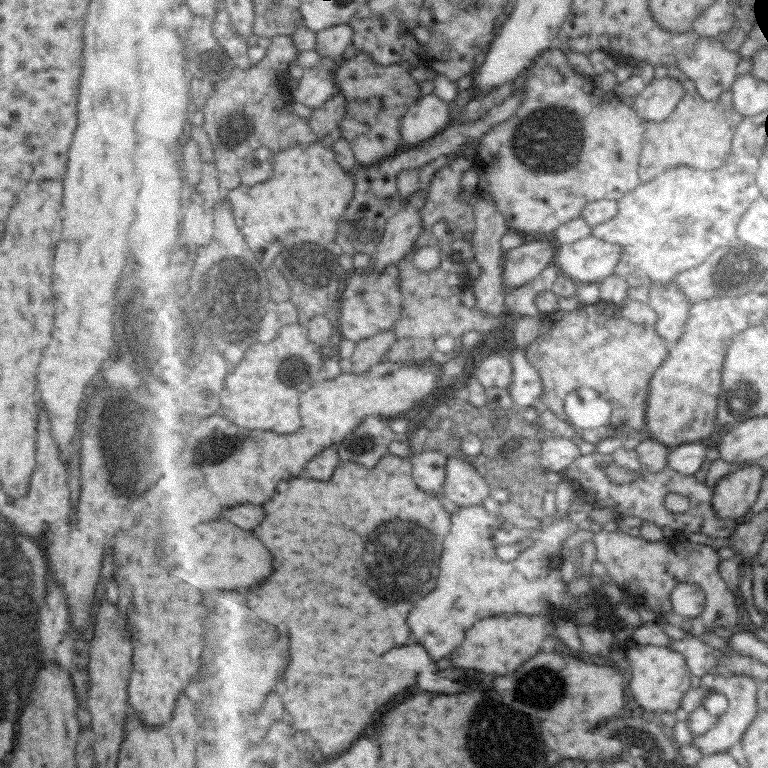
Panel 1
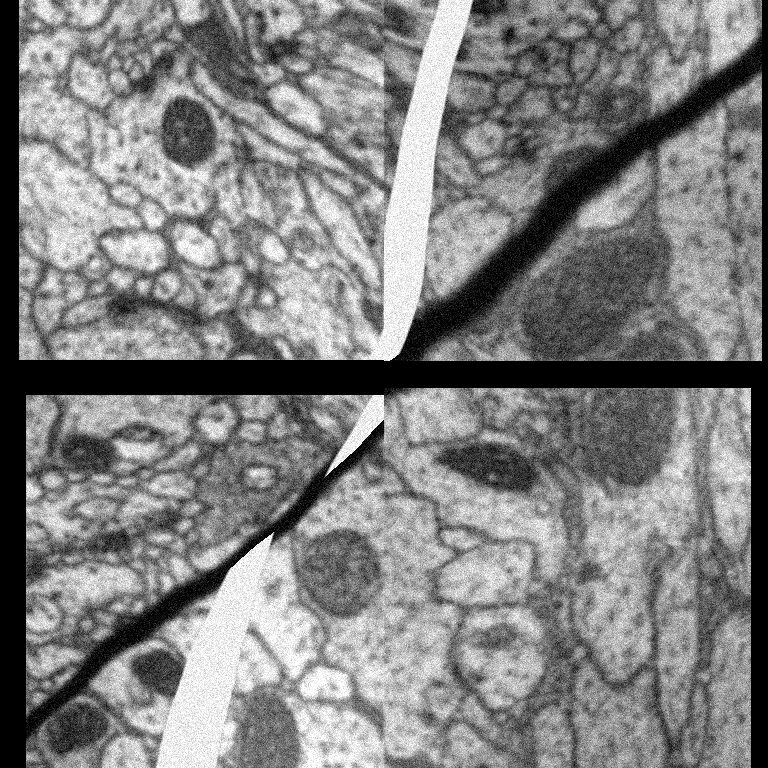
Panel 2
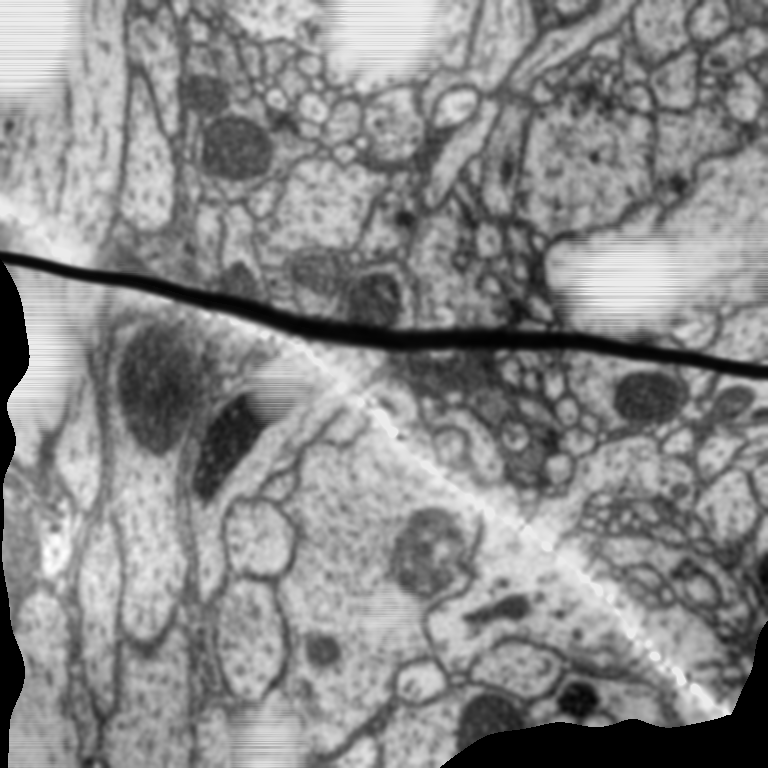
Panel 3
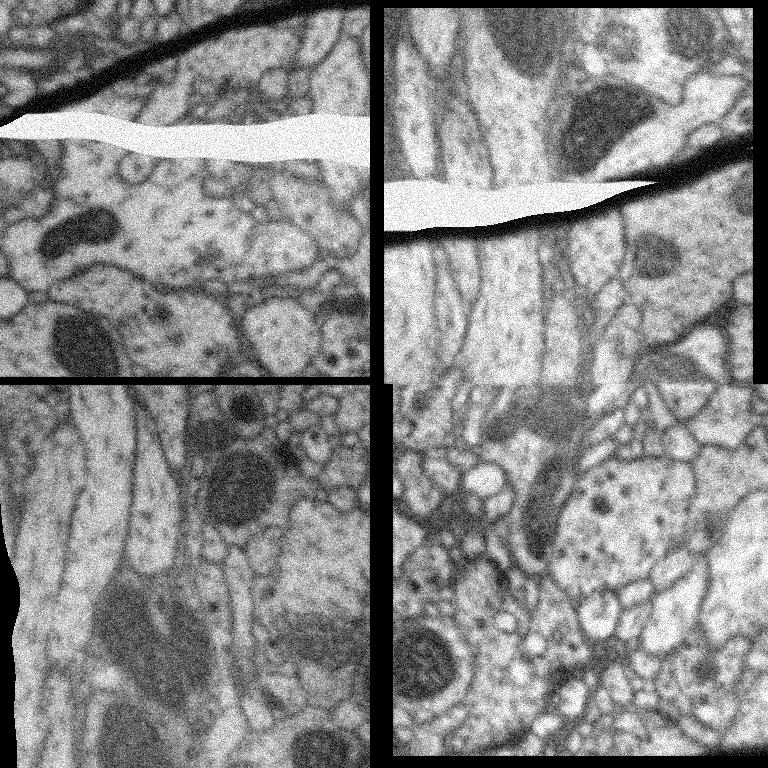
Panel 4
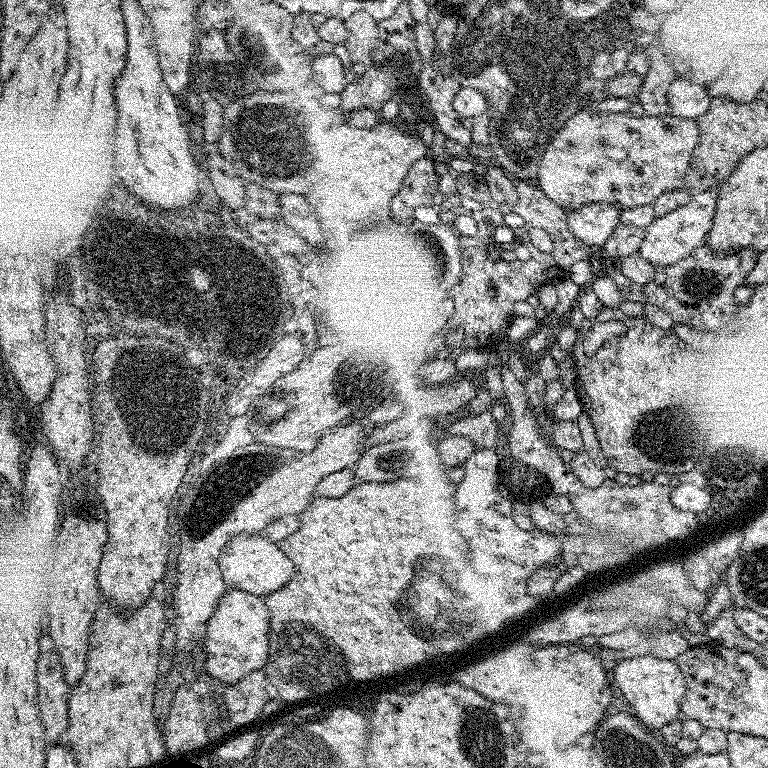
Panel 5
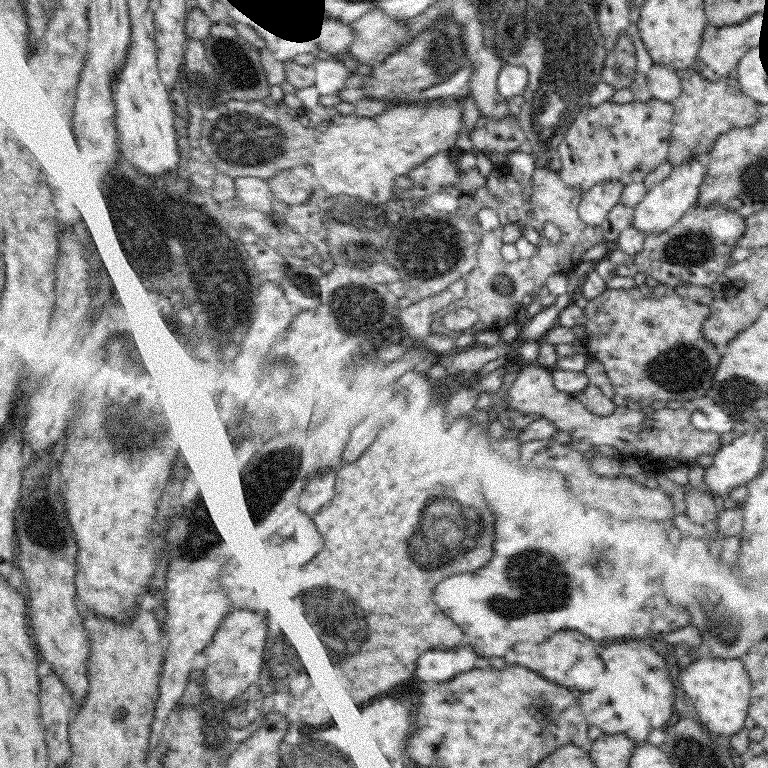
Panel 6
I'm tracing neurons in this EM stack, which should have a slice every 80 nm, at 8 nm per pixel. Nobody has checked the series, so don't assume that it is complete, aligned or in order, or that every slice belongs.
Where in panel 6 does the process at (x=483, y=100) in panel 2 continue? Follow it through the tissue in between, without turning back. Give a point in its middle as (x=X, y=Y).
(x=381, y=39)

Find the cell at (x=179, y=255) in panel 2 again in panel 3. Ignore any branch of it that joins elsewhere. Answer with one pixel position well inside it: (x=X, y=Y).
(x=560, y=264)

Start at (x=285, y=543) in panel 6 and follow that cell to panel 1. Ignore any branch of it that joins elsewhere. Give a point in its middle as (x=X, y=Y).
(x=221, y=556)

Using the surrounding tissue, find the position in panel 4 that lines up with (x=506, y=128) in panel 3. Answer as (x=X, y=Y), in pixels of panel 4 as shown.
(x=530, y=506)

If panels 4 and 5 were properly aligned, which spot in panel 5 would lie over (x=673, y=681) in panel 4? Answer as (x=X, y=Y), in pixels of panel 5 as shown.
(x=666, y=294)

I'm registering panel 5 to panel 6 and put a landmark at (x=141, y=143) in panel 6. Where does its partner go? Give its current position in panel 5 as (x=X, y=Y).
(x=137, y=149)

